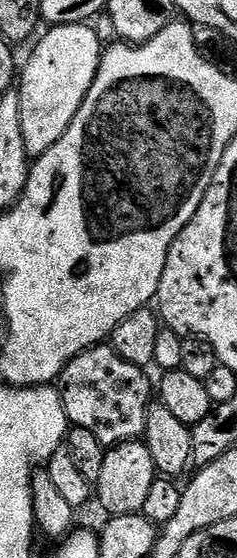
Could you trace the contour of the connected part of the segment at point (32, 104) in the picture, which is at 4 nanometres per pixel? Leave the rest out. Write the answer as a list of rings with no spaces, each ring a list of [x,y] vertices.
[[[84,23],[50,26],[49,32],[45,36],[42,34],[32,44],[33,52],[20,68],[23,142],[27,145],[30,157],[47,153],[47,149],[51,149],[51,145],[55,145],[55,141],[59,141],[63,133],[67,133],[75,113],[79,113],[95,81],[95,73],[101,64],[103,42],[91,28],[92,26]]]

